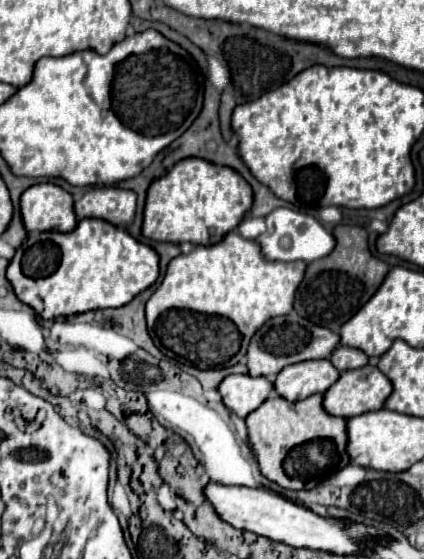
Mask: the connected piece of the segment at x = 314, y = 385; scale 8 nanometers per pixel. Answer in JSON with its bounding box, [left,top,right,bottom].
[273,359,339,401]

